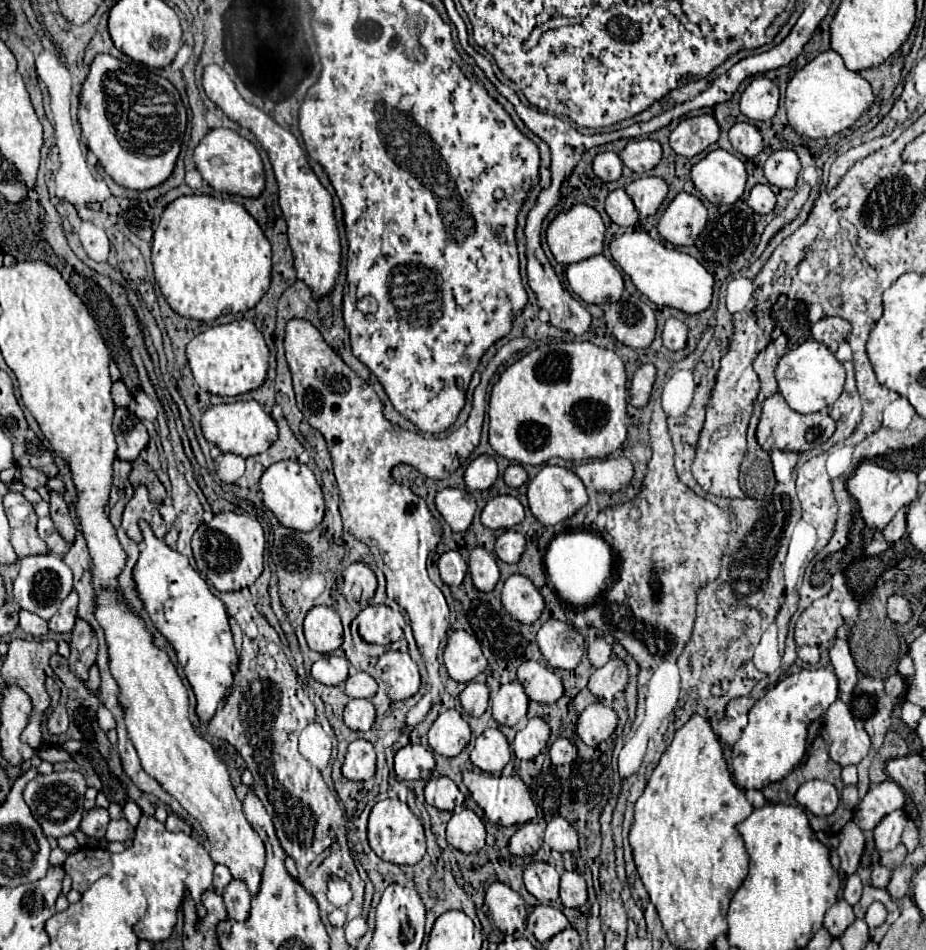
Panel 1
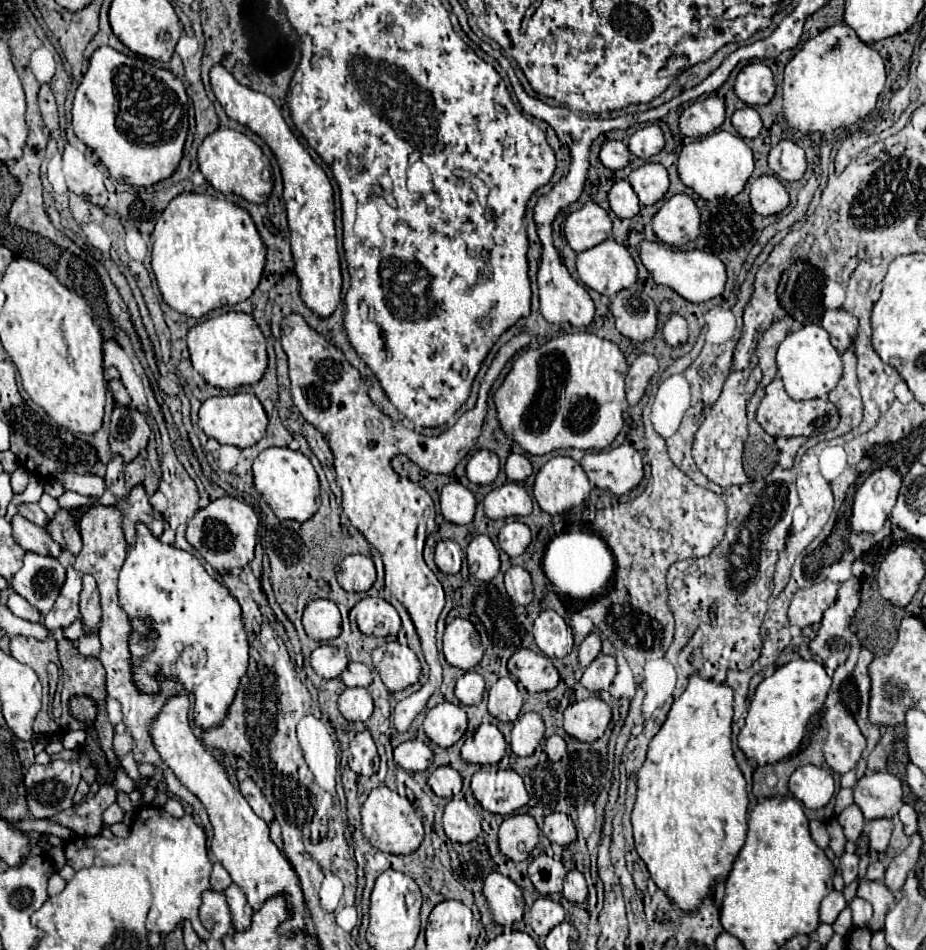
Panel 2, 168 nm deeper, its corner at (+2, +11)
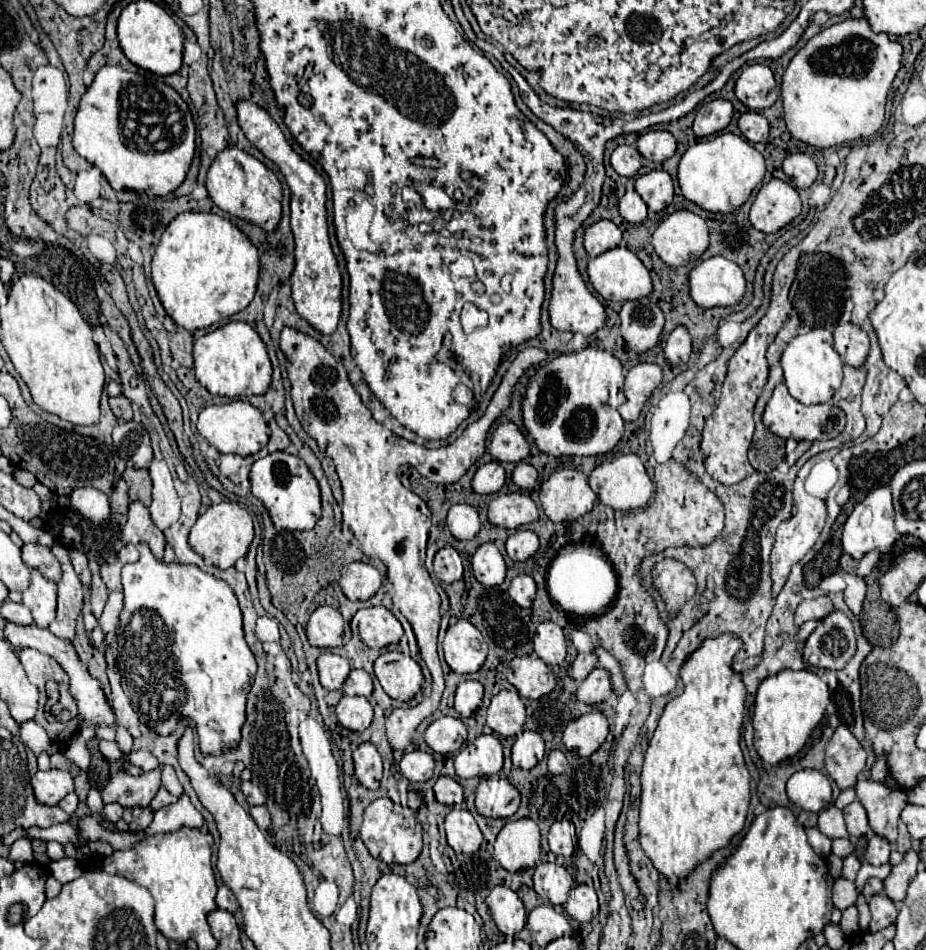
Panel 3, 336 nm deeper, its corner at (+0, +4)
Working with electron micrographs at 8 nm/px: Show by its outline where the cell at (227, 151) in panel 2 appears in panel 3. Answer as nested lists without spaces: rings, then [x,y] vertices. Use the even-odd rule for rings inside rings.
[[[229,145],[209,167],[205,187],[213,203],[229,215],[245,219],[263,231],[275,231],[281,221],[281,183],[273,171],[245,151]]]

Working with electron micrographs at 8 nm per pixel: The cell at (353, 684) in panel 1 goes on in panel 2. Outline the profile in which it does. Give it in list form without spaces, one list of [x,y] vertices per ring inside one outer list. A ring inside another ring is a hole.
[[[349,662],[349,666],[341,674],[341,680],[347,688],[355,688],[355,686],[367,688],[373,682],[373,672],[361,662]]]

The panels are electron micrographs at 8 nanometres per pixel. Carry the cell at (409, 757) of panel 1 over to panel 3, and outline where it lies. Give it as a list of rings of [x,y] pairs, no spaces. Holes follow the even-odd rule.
[[[411,751],[405,753],[399,761],[399,773],[409,781],[429,781],[433,777],[433,755],[425,751]]]

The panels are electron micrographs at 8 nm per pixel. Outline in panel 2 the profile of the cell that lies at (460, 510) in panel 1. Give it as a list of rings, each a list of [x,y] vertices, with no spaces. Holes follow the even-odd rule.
[[[451,482],[441,490],[441,514],[453,524],[469,524],[475,514],[475,496],[459,482]]]

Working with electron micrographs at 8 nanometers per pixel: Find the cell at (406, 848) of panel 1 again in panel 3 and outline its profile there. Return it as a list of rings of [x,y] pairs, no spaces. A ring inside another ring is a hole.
[[[389,797],[375,799],[363,813],[363,825],[361,825],[361,839],[369,853],[375,859],[381,859],[387,865],[409,865],[413,863],[421,849],[423,849],[423,839],[421,839],[421,823],[417,821],[415,813],[409,807],[399,807],[395,805]]]

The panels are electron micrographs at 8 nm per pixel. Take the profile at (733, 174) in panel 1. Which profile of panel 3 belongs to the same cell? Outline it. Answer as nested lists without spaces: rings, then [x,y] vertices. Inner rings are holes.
[[[733,133],[715,135],[697,145],[691,145],[679,161],[679,187],[687,201],[693,201],[711,213],[731,213],[741,207],[753,189],[765,177],[763,155],[745,139]]]

